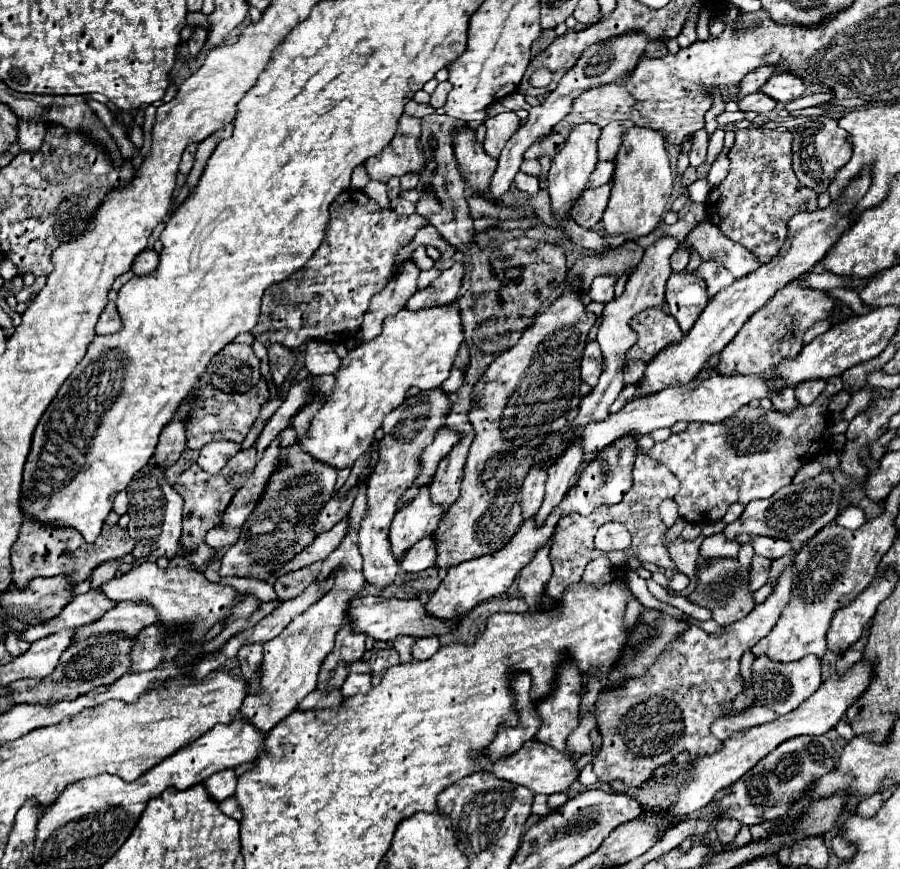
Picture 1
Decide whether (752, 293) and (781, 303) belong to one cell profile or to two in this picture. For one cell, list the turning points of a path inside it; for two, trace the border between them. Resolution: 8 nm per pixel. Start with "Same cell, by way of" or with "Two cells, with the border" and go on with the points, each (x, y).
Two cells, with the border (721, 354), (723, 349), (741, 330), (741, 327), (753, 316), (753, 313), (764, 307), (779, 289), (786, 287), (795, 279), (802, 278)

